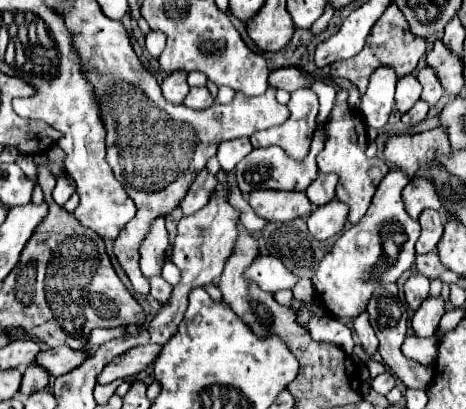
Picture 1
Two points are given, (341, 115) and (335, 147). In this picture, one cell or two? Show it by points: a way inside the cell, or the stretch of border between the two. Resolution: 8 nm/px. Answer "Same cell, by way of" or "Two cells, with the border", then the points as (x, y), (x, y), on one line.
Same cell, by way of (344, 132)

